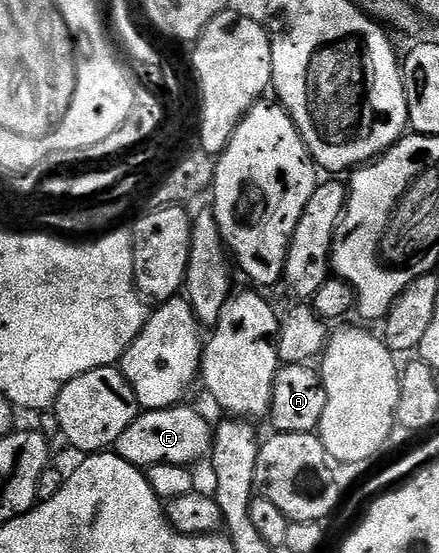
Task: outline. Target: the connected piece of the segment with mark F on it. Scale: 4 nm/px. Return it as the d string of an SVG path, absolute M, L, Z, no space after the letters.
M184 407L141 411L136 420L126 426L126 430L122 430L122 434L117 438L114 445L116 455L141 470L147 470L153 464L192 466L195 465L195 460L200 460L203 456L205 459L212 451L213 425L204 421L202 413Z

